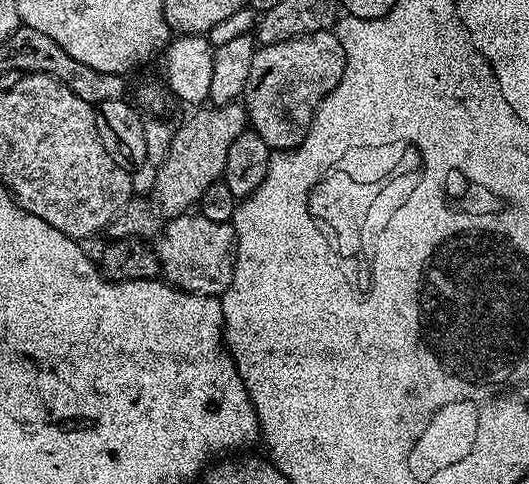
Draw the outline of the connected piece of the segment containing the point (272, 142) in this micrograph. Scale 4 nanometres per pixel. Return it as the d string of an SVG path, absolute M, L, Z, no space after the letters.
M329 30L300 35L282 43L259 45L244 95L246 117L271 151L295 150L310 131L314 113L344 76L346 53L337 33Z

